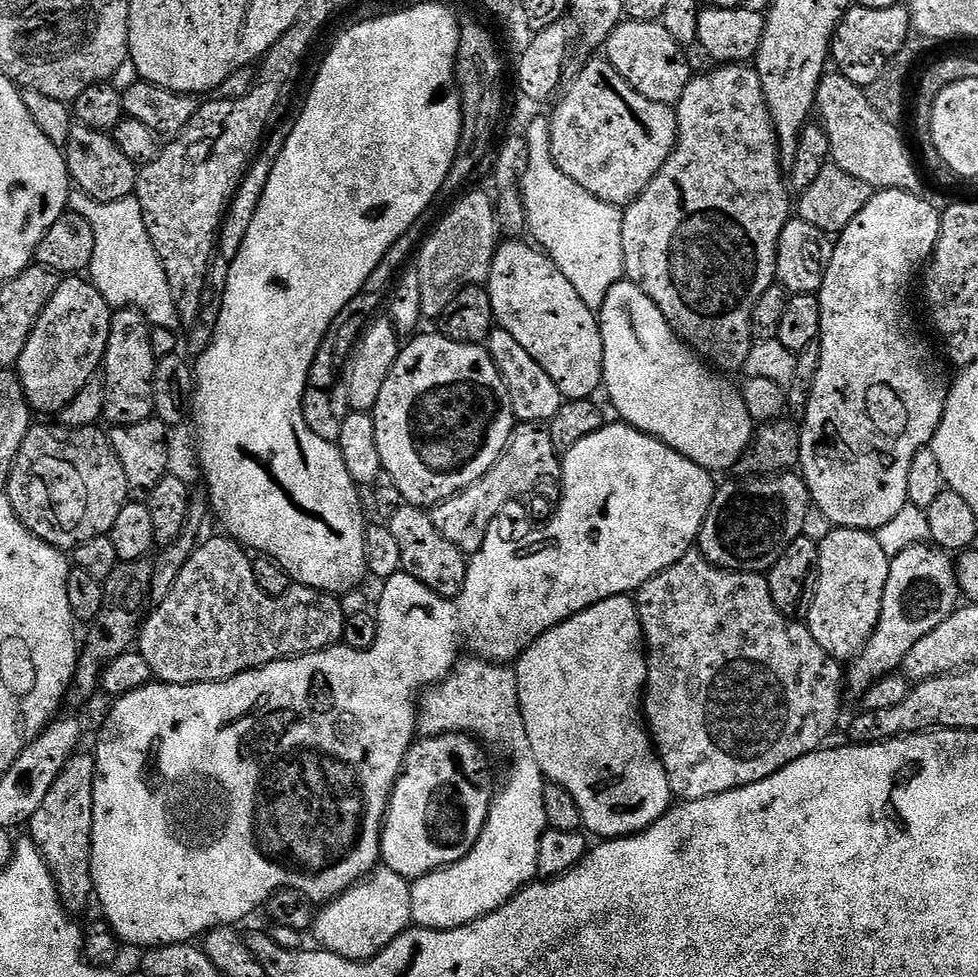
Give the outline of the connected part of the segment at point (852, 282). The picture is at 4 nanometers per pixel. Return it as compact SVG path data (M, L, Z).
M893 188L873 194L861 212L839 233L833 256L818 291L822 310L819 338L821 358L813 380L812 395L802 413L804 424L802 423L800 428L799 467L802 469L804 481L808 484L808 495L815 511L824 515L830 525L838 528L857 528L875 534L882 526L886 526L886 522L890 522L890 518L898 515L898 510L907 506L906 481L910 474L910 462L914 462L914 454L918 454L918 450L931 445L936 426L942 422L942 414L948 401L950 376L944 373L945 361L936 357L935 350L924 341L924 336L916 329L916 320L912 317L912 279L915 278L916 271L918 276L921 269L932 259L932 251L940 233L940 212L930 201L923 200L924 198L915 192L903 192Z

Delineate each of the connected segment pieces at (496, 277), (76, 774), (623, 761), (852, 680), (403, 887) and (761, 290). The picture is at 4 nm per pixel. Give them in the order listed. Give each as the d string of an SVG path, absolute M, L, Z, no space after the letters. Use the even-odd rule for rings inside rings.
M516 238L505 239L497 247L492 259L486 285L490 306L492 307L492 319L499 327L505 328L526 349L526 354L530 354L530 358L534 358L534 362L538 362L538 366L542 366L542 370L546 370L546 374L550 374L550 378L554 381L554 386L558 386L558 390L565 400L587 400L595 397L597 395L595 392L601 391L604 382L604 347L602 346L602 334L600 333L600 322L597 313L590 306L586 306L586 302L582 302L582 298L578 298L578 290L574 290L574 286L570 286L570 281L567 280L566 274L562 274L562 270L558 270L558 266L543 250L533 246L531 243L528 243L528 245L519 244L520 242Z
M77 754L62 766L50 794L46 794L38 814L30 821L30 838L48 864L56 894L69 913L77 914L94 896L92 887L92 799L96 781L95 755Z
M631 595L606 598L566 622L554 626L546 634L542 634L515 661L514 671L518 682L518 702L522 710L522 722L526 726L526 738L534 750L534 758L538 758L538 766L551 783L570 790L574 802L578 802L578 810L583 827L596 838L627 838L639 834L649 828L655 820L661 820L668 809L673 807L674 797L670 790L670 782L666 778L666 770L660 757L656 755L651 735L646 727L642 711L644 686L648 682L648 657L644 647L644 628L640 625L635 599Z
M931 543L919 544L891 557L878 626L864 649L853 656L847 665L847 691L849 688L856 698L863 697L874 681L893 675L903 665L906 654L910 654L914 642L918 642L918 638L926 638L934 626L942 626L942 622L946 622L946 618L956 611L961 600L956 566L953 557L944 549Z
M377 867L315 913L310 936L320 943L317 945L323 951L333 952L347 960L374 958L382 950L386 950L386 946L390 946L394 938L407 932L412 924L411 893L412 885L409 881L394 874L394 870Z
M747 63L725 64L693 75L692 81L688 83L682 94L682 98L675 104L674 111L676 113L676 145L670 158L662 166L662 170L658 170L658 174L650 182L650 186L646 186L646 190L642 190L642 194L633 204L623 209L624 274L634 286L638 286L642 290L642 294L646 294L652 299L654 306L658 306L658 310L662 310L668 325L676 331L677 336L697 356L725 373L739 373L743 369L754 343L751 334L751 311L754 310L755 303L762 297L762 294L766 293L768 288L773 287L776 280L776 251L779 246L779 236L790 219L790 213L788 213L790 188L786 183L785 175L783 178L780 174L782 165L776 129L772 127L772 119L766 106L760 76L755 67L749 66Z

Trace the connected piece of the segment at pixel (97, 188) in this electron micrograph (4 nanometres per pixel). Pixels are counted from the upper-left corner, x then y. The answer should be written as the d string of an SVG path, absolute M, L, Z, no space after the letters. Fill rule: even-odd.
M79 122L73 123L70 138L62 145L62 151L71 183L91 200L100 204L118 202L135 193L138 165L122 154L109 133L88 128Z

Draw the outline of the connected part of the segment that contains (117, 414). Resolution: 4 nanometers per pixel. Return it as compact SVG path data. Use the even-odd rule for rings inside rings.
M118 308L112 313L110 322L110 338L106 342L106 354L102 365L104 381L104 414L103 419L109 420L109 425L137 424L143 420L153 419L156 399L152 393L152 383L156 381L156 361L158 351L152 345L154 329L137 308Z

